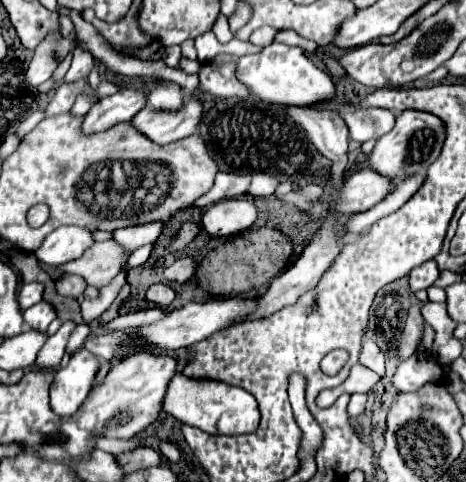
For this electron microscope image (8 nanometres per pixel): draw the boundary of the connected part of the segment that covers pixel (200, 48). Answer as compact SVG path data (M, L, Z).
M214 32L202 34L202 38L196 38L196 52L198 52L198 62L210 62L216 54L224 52L224 46L216 40Z

